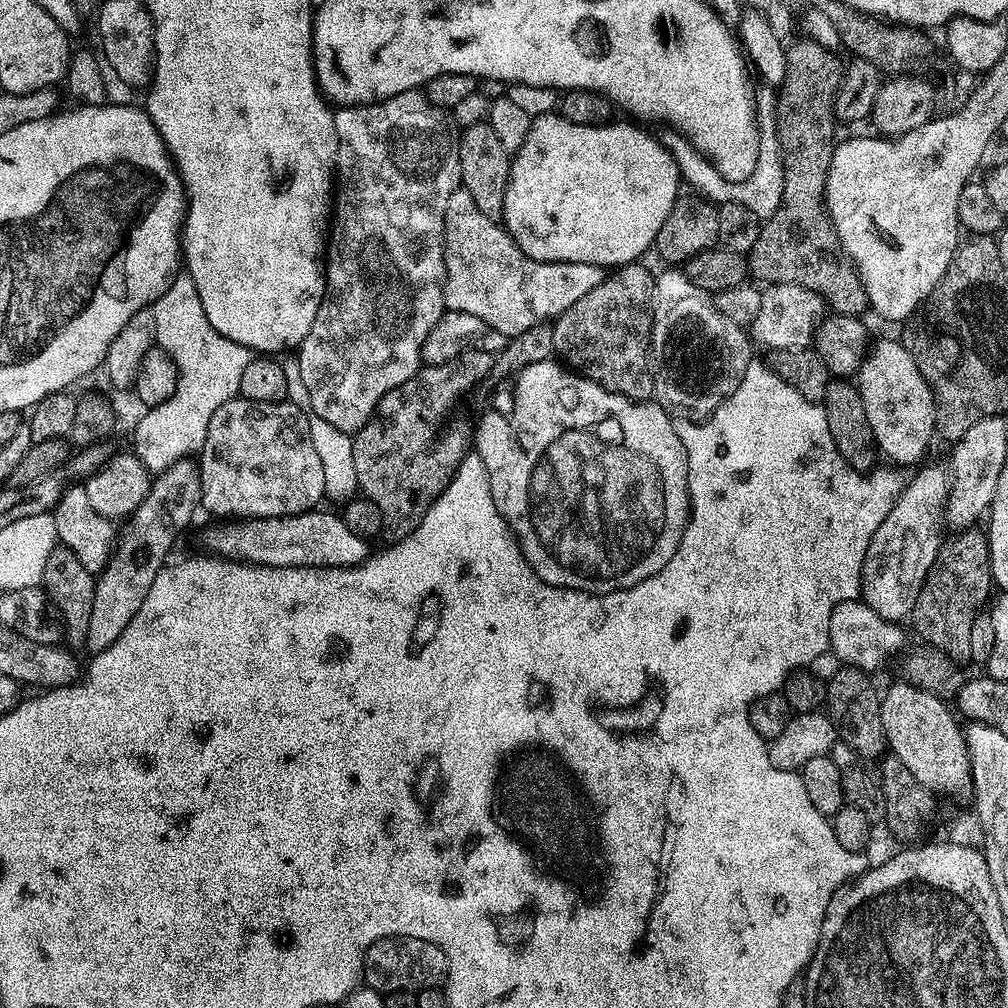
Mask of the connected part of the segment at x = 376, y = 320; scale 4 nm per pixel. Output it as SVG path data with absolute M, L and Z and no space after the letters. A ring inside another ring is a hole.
M420 90L403 92L385 100L377 100L375 104L361 104L355 108L337 107L334 112L334 126L336 127L340 145L336 151L338 159L336 161L335 175L338 179L334 184L334 215L330 220L330 243L326 248L326 295L322 306L318 310L318 314L314 318L314 326L310 326L310 334L306 334L306 338L300 343L298 359L302 366L302 382L306 385L308 408L311 415L318 418L326 418L326 422L330 422L330 426L338 426L338 430L354 434L372 417L372 411L376 409L376 404L381 398L386 394L390 394L390 390L394 390L394 386L402 386L402 382L406 382L415 372L420 371L422 367L420 351L426 342L426 334L430 334L430 330L434 330L434 326L438 326L438 318L442 318L446 311L444 306L444 215L446 214L446 202L450 202L450 194L454 194L462 187L460 182L460 138L449 113L443 108L436 108L433 104L429 104L427 95Z

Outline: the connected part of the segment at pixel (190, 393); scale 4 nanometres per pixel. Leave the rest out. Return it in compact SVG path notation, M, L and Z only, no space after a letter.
M177 274L166 294L162 294L162 298L158 298L151 309L154 314L156 344L162 350L166 350L166 354L170 354L174 366L180 372L174 398L166 398L162 406L147 409L143 413L145 416L136 424L134 455L144 463L149 472L159 474L174 462L199 453L203 448L210 418L214 418L214 410L240 396L242 374L246 371L246 366L250 366L254 353L251 348L238 342L230 342L230 338L218 334L218 330L210 326L210 318L206 318L206 310L202 310L202 298L198 298L198 286L194 286L194 278L187 274Z

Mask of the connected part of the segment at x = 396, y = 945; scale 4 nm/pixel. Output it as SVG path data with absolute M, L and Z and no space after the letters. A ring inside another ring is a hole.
M384 936L362 953L362 980L377 990L439 989L448 979L448 958L434 942L409 936Z

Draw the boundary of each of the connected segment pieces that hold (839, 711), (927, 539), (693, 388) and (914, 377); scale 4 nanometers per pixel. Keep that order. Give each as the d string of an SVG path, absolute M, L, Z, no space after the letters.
M837 667L832 681L826 684L826 714L836 727L836 735L846 746L850 746L865 761L883 757L886 752L882 718L880 717L881 693L871 684L869 673L859 668Z
M928 468L901 491L896 505L886 514L882 526L874 530L860 571L860 596L882 618L893 622L909 619L926 582L926 574L940 553L942 509L948 500L950 476L940 468Z
M664 270L655 277L656 290L652 293L652 347L650 367L652 390L657 405L669 417L680 422L703 422L742 382L750 362L754 359L753 341L743 327L726 318L715 306L713 297L702 291L680 270Z
M899 339L875 341L869 347L860 364L858 387L877 449L885 452L893 465L918 463L936 432L936 403L932 388Z

